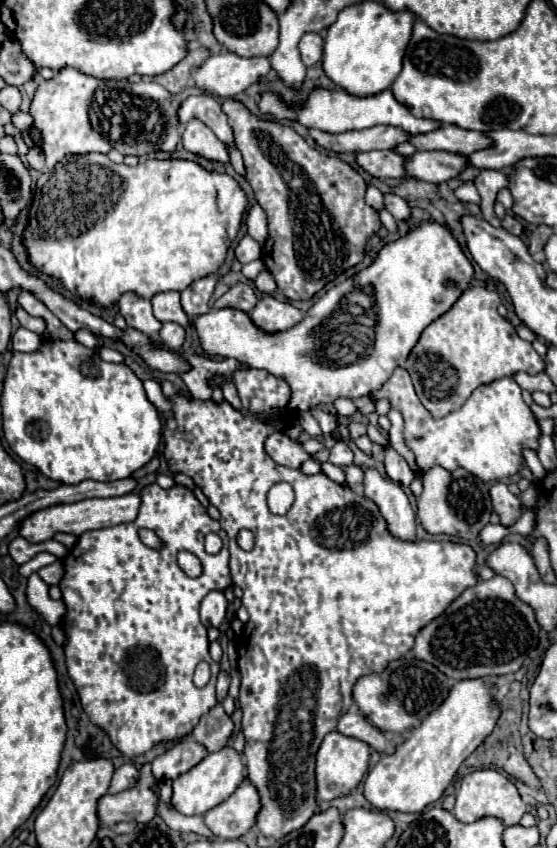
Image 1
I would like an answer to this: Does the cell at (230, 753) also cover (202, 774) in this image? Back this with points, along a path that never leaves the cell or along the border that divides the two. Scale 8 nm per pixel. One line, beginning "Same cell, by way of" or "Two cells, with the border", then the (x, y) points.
Same cell, by way of (218, 769)

